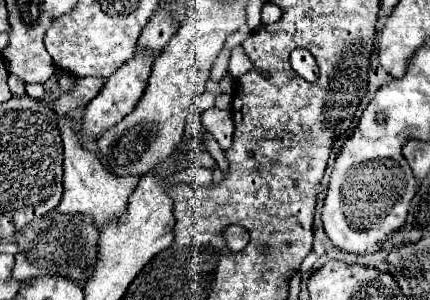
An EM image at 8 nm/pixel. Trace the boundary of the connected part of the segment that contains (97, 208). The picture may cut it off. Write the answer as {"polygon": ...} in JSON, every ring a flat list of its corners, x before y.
{"polygon":[[65,118,59,122,61,136,63,136,63,148,65,148,65,162,63,162,63,198,61,204,51,212,52,218,58,214,73,214,73,212,85,212,91,214,95,224,103,224,103,220,111,220,111,216,119,216,123,212,123,204,127,204,129,194,135,190,139,184,137,176,111,176,99,158,91,154,83,144,79,144,79,132,71,128,71,120]]}

